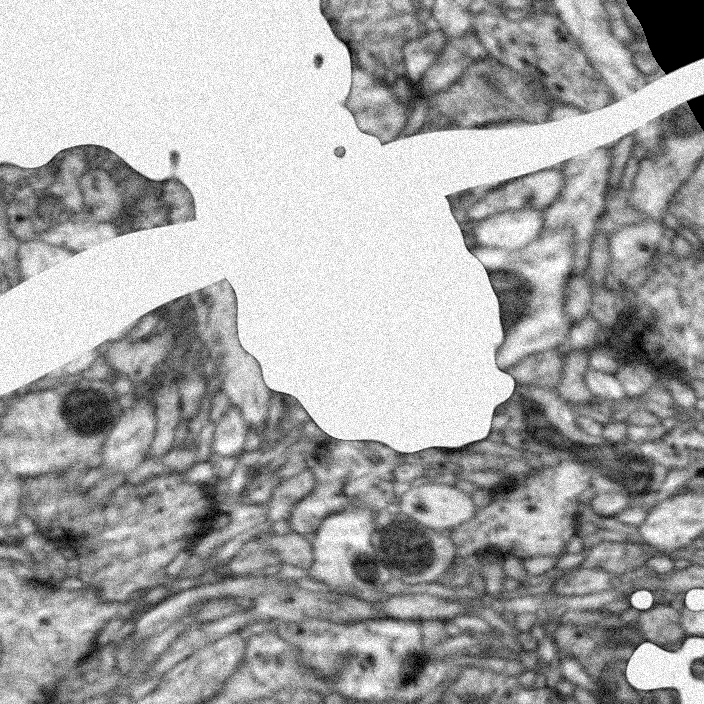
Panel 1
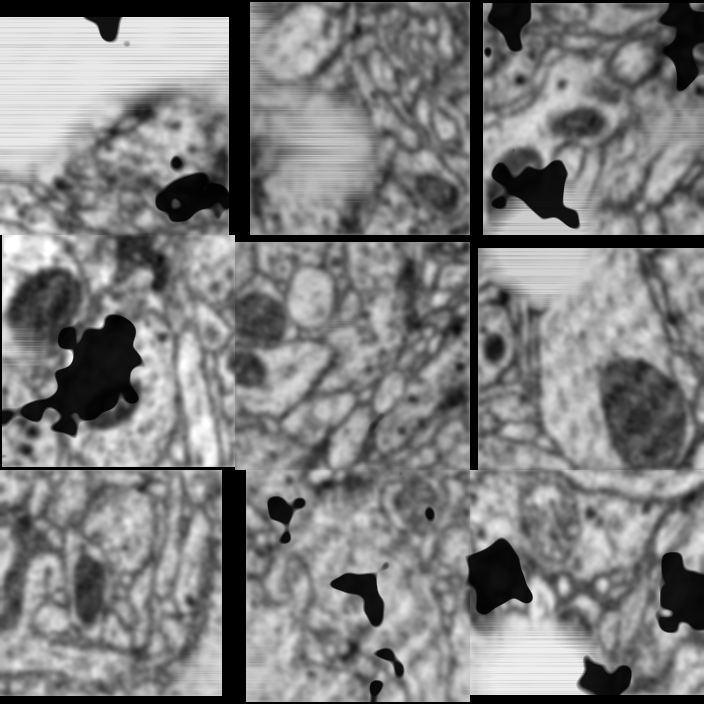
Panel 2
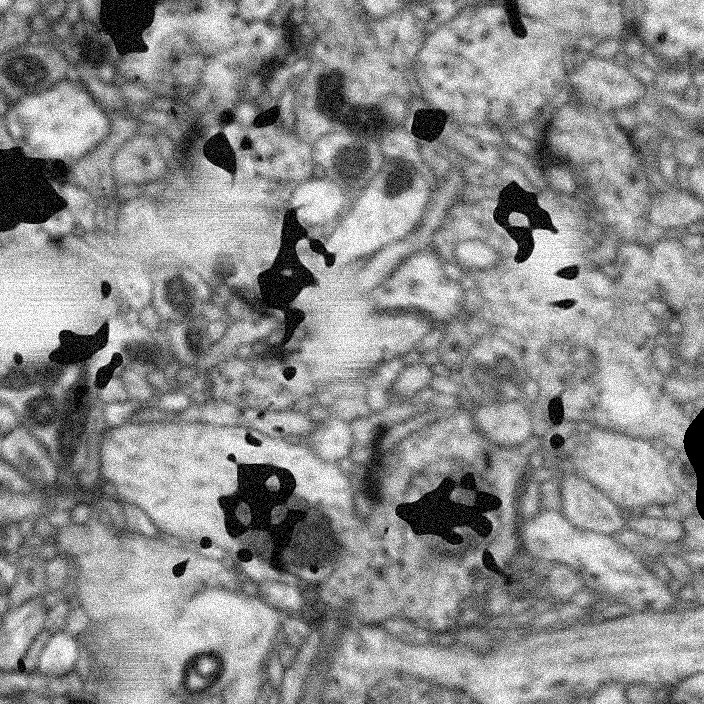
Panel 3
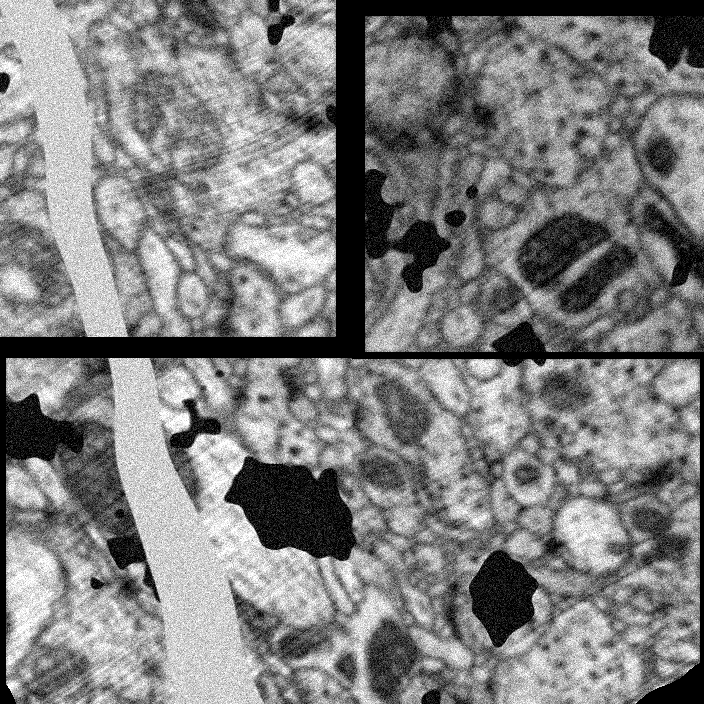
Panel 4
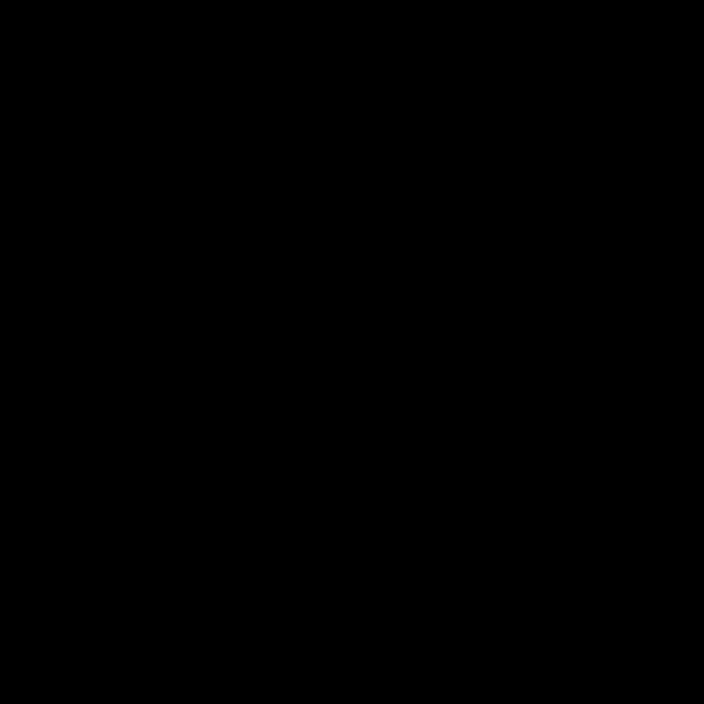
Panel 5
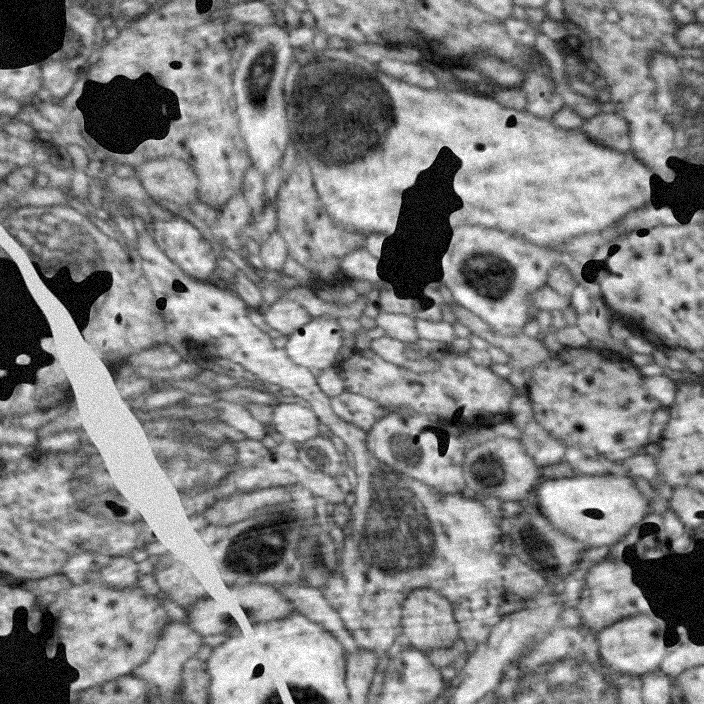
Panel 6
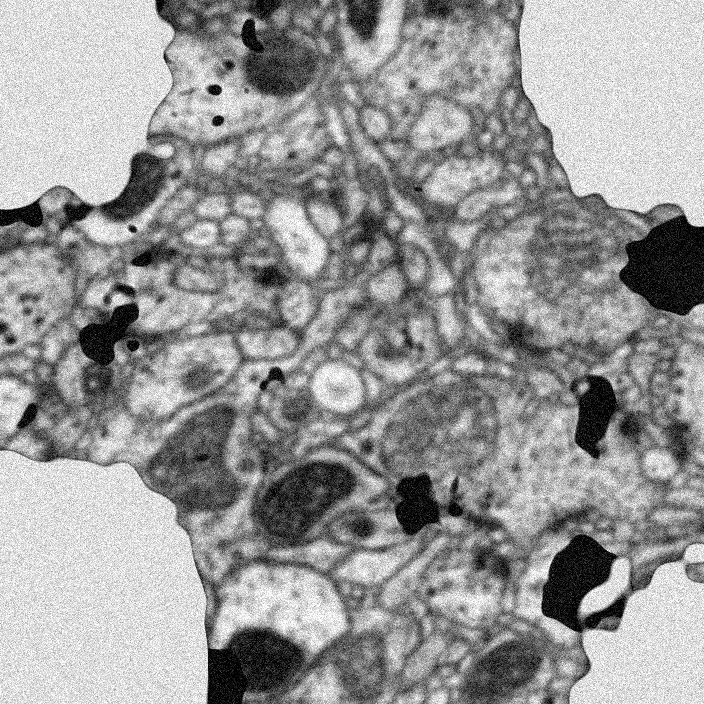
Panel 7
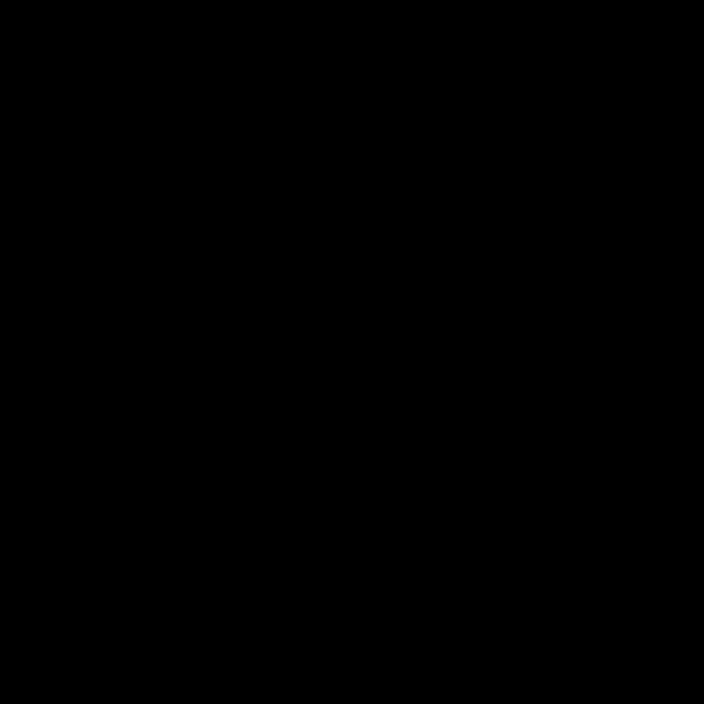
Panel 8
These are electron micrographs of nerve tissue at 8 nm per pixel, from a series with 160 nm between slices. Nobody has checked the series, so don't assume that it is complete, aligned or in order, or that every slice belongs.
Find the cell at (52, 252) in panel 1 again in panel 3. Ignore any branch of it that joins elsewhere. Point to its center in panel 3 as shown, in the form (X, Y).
(582, 505)

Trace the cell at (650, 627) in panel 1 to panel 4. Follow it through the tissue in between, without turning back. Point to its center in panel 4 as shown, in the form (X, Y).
(682, 385)

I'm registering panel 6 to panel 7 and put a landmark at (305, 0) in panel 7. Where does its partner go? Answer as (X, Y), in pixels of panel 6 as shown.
(329, 36)

